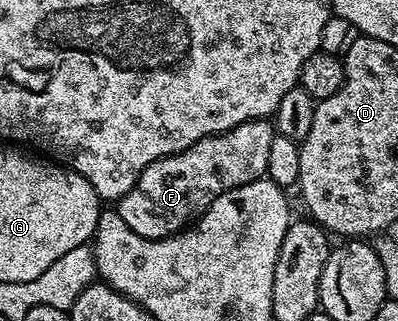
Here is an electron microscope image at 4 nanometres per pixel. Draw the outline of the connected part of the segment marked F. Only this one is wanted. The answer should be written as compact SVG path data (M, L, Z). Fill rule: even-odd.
M252 119L222 135L200 139L178 155L164 155L143 168L136 185L116 200L117 215L139 237L148 239L166 239L185 230L200 219L215 197L265 175L274 134L275 128L269 119Z

